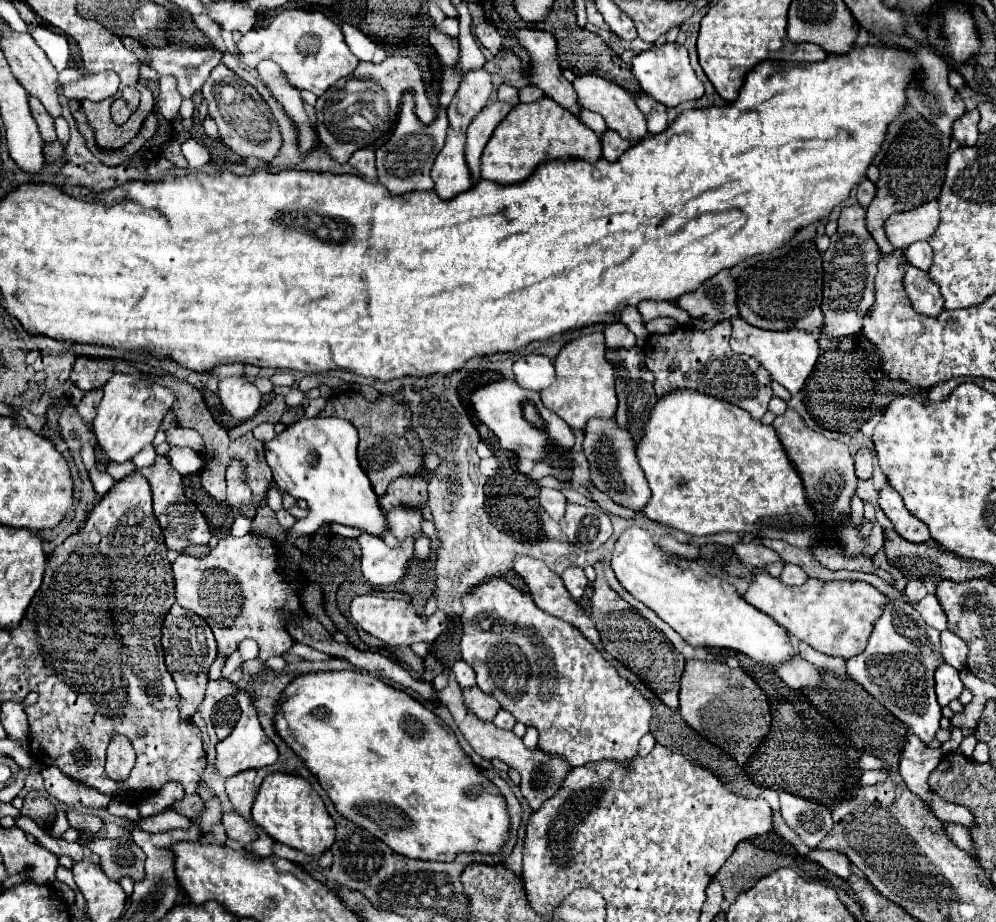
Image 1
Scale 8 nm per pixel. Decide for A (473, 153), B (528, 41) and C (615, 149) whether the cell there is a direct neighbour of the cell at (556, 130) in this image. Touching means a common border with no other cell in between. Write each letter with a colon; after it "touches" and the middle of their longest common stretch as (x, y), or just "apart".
A: touches (490, 138)
B: touches (561, 105)
C: touches (601, 146)

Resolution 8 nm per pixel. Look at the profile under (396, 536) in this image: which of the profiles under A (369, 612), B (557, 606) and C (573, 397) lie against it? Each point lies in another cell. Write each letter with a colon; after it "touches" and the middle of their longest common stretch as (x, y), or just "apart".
A: apart
B: apart
C: apart

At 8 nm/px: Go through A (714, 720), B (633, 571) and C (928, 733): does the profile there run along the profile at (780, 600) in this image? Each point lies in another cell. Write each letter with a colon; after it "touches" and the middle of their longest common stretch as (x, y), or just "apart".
A: apart
B: touches (765, 614)
C: touches (871, 630)

